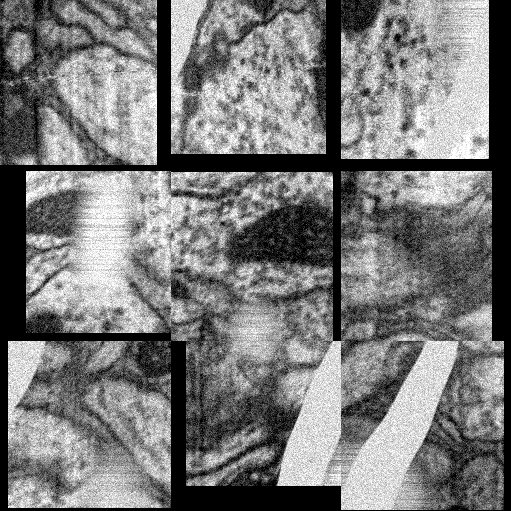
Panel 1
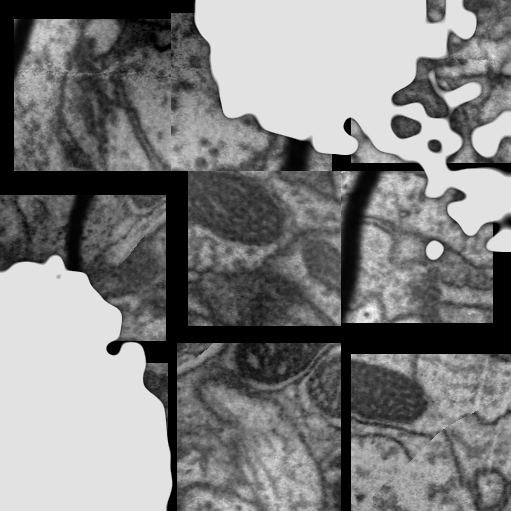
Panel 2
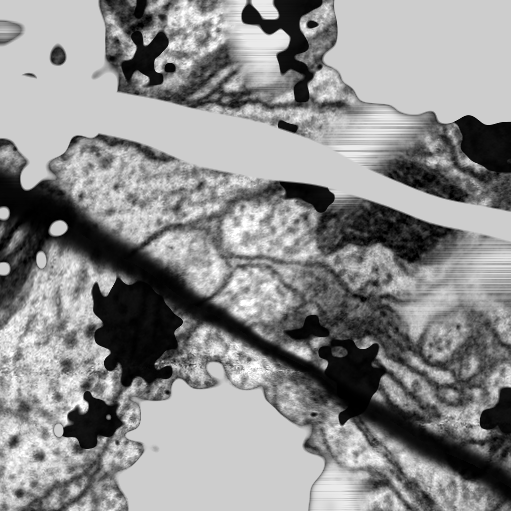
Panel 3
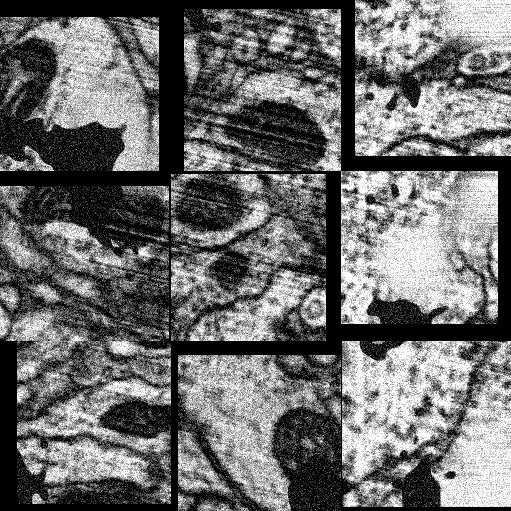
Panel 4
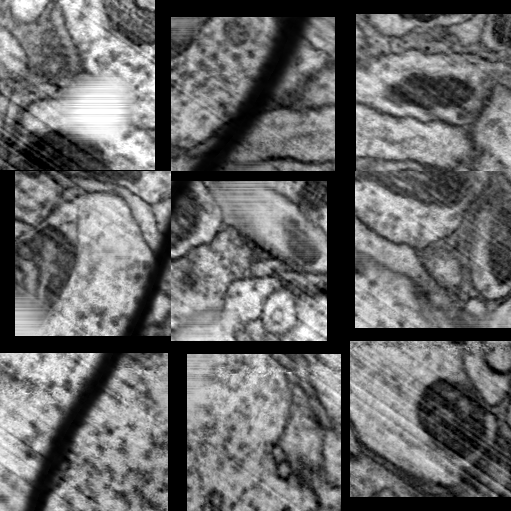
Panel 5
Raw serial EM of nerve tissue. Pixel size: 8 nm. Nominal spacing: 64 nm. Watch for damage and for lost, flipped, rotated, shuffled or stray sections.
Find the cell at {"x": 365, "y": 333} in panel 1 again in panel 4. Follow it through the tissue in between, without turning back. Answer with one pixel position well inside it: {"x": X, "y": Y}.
{"x": 246, "y": 47}

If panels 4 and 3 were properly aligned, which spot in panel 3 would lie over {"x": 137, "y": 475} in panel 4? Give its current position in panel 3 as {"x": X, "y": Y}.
{"x": 416, "y": 149}

